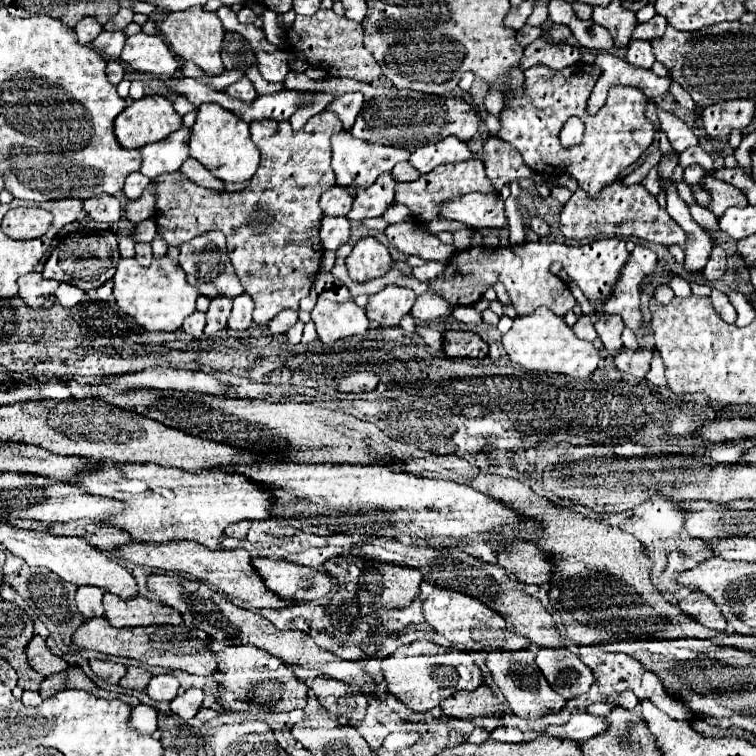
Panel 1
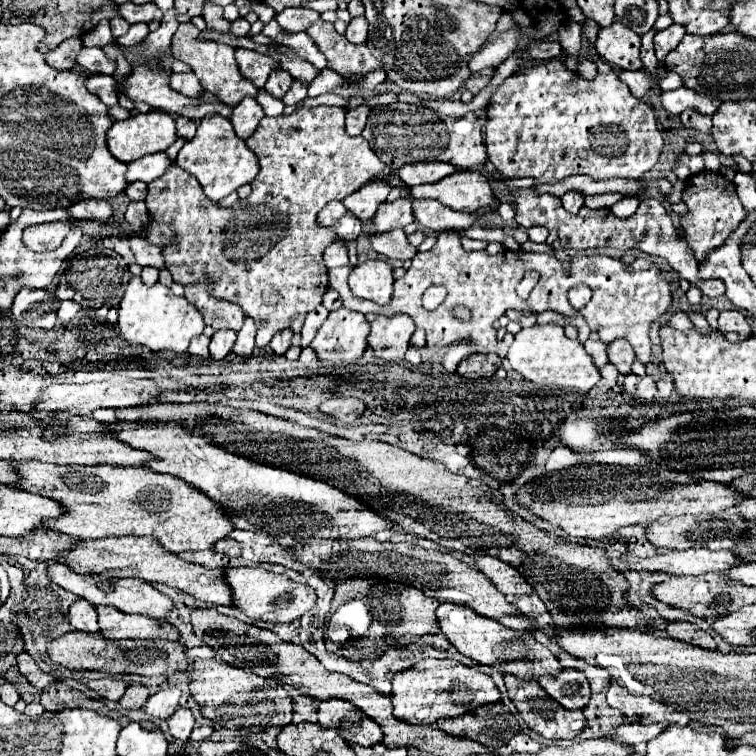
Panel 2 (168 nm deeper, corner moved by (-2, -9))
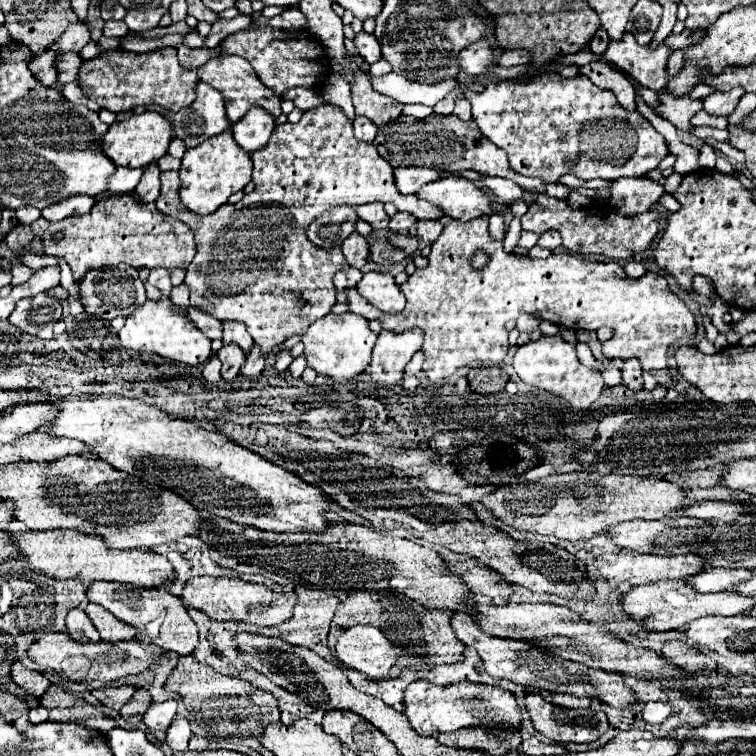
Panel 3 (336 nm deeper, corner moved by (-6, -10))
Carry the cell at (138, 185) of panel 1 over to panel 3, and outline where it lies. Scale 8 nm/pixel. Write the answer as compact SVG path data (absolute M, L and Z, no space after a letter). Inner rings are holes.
M157 161L149 163L143 169L143 177L141 177L139 185L135 187L135 195L143 203L153 203L159 197L159 175L161 175L161 169L159 169Z

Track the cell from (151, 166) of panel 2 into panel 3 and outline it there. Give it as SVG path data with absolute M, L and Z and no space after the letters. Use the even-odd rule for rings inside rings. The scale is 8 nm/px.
M115 167L115 173L107 181L107 191L109 193L131 193L139 183L141 173L143 173L143 169Z

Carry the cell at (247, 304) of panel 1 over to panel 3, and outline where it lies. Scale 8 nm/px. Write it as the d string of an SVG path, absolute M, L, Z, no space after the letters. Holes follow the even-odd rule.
M253 345L251 355L247 355L247 361L245 361L241 373L245 377L249 377L249 379L257 379L263 373L263 369L265 369L265 357L259 351L259 345Z

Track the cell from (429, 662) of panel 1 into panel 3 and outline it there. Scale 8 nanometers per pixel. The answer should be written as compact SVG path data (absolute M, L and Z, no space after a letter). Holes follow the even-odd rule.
M429 681L411 683L405 691L405 713L413 729L425 737L437 737L439 733L451 733L463 727L503 727L511 731L521 727L521 711L509 691L467 681L449 687L439 687Z

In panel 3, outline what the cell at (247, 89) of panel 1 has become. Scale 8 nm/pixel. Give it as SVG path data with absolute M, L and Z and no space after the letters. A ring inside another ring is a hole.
M255 107L255 111L249 111L239 123L233 125L231 131L237 145L243 151L253 153L267 145L273 129L275 129L275 119L267 115L267 111L259 111L259 107Z

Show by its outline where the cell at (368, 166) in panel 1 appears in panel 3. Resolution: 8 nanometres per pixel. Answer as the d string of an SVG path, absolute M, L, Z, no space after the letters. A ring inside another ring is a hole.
M367 203L367 205L359 205L357 215L361 219L365 219L373 229L385 229L389 225L389 215L385 213L381 203Z

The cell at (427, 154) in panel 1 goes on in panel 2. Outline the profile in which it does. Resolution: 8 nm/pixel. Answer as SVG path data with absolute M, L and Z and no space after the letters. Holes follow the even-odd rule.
M417 162L417 164L407 164L399 168L399 178L407 186L417 186L417 184L429 184L437 182L449 174L455 174L457 168L449 162Z

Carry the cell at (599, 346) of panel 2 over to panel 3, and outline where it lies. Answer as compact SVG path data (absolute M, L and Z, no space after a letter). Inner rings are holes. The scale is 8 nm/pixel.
M607 365L605 369L603 369L603 379L605 379L605 385L607 387L615 387L615 385L621 385L621 371L617 369L617 367L613 367L613 365Z

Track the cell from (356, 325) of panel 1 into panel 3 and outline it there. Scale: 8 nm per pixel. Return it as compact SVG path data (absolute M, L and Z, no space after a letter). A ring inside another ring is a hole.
M329 313L327 317L317 319L301 337L305 345L305 359L307 367L315 369L319 375L327 375L333 381L351 381L359 373L367 369L371 363L371 351L377 341L377 335L369 329L369 321L355 313L335 315Z

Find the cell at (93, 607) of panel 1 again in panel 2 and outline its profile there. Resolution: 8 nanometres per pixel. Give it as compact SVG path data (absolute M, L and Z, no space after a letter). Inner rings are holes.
M77 600L69 606L69 622L75 630L81 630L81 632L97 632L99 630L97 610L87 600Z

